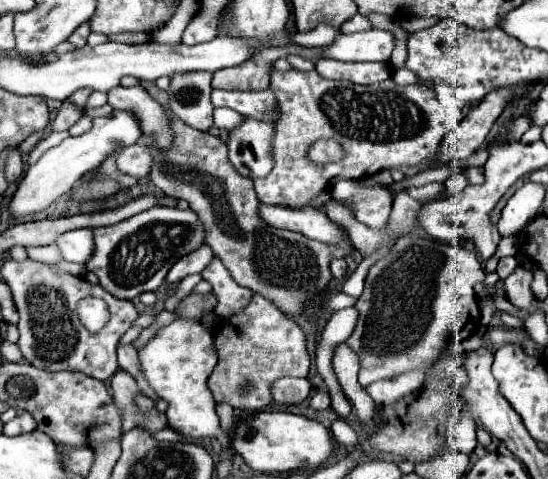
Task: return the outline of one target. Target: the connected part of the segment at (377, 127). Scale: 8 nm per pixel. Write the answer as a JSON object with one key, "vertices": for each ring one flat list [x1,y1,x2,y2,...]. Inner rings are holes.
{"vertices":[[270,66,270,88,280,104,280,120,276,124,276,134,272,142,274,168,268,176,254,180,254,190,262,204,280,204,280,206,308,206,314,196,326,190,326,184,332,184,340,178,362,180,380,170,394,166,416,166,420,162,430,162,438,156,440,140,446,134,446,112,436,100,430,88,398,86,392,80,384,80,370,86,360,86,342,80,322,78,316,70,298,72,286,70,278,72],[318,138,336,138,346,148,346,158,336,164,314,164,306,158,308,148]]}

